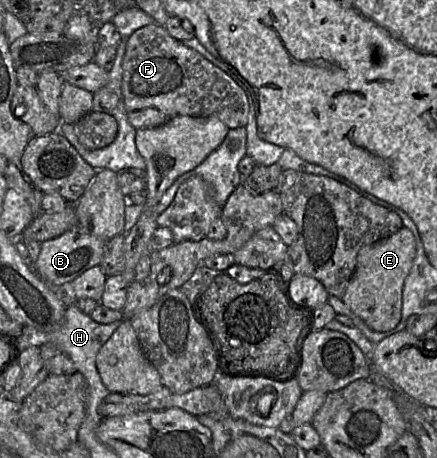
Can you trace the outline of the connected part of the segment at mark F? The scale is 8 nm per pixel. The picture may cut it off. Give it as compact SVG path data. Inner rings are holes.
M160 24L144 26L128 37L123 59L122 93L128 120L136 130L159 127L179 116L214 116L230 129L245 127L248 122L250 104L244 88L229 73L173 38Z

